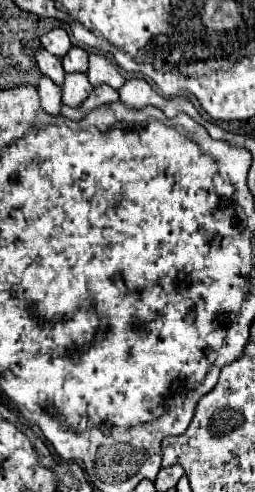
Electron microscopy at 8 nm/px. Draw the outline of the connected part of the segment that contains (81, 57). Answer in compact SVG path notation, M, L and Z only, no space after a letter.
M72 47L66 57L62 57L62 65L66 73L74 71L86 71L88 69L88 53L82 47Z

